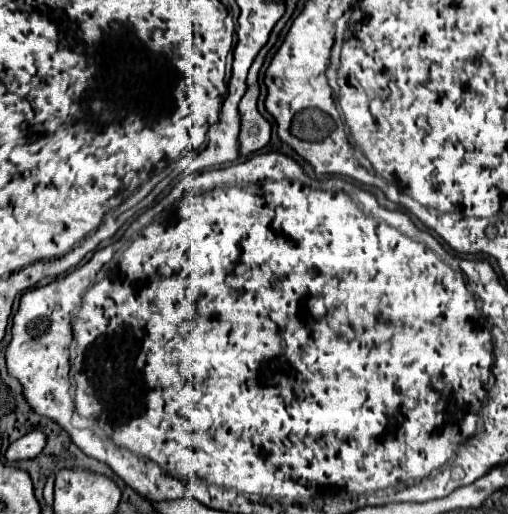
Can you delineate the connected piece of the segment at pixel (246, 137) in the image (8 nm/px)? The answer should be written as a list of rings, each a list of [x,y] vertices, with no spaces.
[[[261,68],[249,70],[247,92],[245,92],[245,96],[239,104],[239,112],[241,112],[241,118],[243,118],[241,154],[257,152],[271,140],[271,122],[257,108],[257,100],[259,100],[259,94],[261,94],[261,88],[259,88],[259,82],[257,82],[259,70]]]

